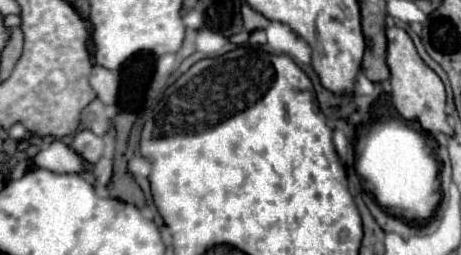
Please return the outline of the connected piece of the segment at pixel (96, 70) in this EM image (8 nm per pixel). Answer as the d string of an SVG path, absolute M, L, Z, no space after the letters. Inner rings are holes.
M96 64L92 68L92 74L90 74L90 86L94 88L96 96L104 104L114 104L116 102L116 94L118 94L118 72L106 70L106 68Z

